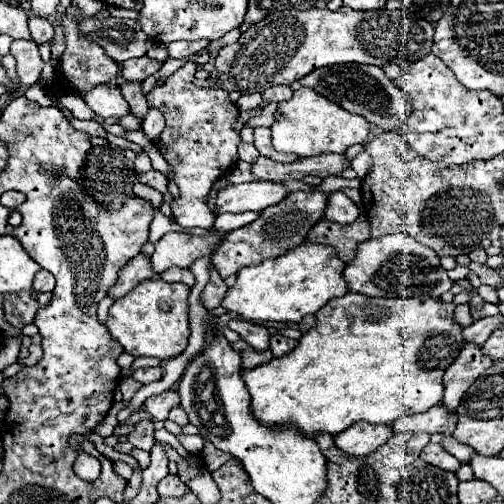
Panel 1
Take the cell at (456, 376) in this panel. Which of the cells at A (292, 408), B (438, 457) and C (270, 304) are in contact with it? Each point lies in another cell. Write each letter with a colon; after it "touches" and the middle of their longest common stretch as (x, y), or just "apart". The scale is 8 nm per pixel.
A: touches (446, 369)
B: apart
C: apart

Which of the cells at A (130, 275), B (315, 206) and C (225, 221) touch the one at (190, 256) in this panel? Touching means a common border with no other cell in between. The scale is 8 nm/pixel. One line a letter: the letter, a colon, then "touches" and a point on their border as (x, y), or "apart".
A: touches (152, 267)
B: touches (214, 248)
C: touches (220, 229)

